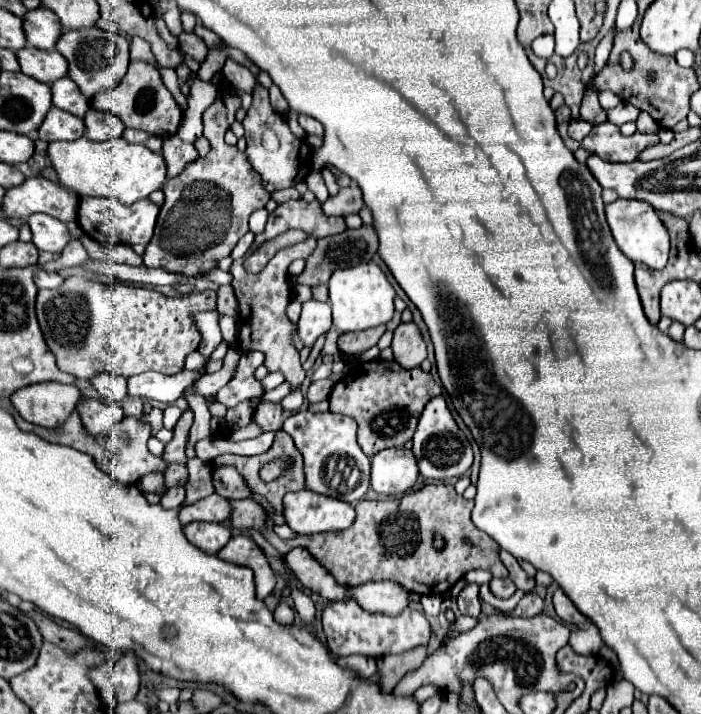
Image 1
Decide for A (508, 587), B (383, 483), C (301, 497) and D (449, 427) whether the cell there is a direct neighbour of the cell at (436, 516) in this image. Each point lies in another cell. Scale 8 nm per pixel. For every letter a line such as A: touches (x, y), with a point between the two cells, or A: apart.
A: touches (500, 577)
B: touches (398, 496)
C: touches (336, 530)
D: touches (439, 481)

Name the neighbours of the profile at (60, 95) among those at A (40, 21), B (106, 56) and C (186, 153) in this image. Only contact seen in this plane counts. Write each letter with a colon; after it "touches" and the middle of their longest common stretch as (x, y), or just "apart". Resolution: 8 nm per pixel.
A: apart
B: touches (78, 87)
C: apart

